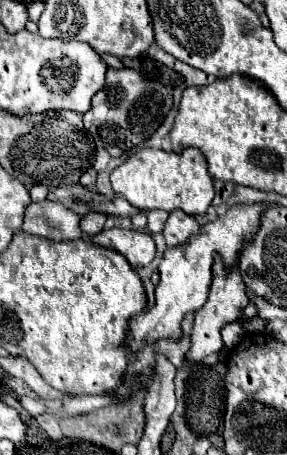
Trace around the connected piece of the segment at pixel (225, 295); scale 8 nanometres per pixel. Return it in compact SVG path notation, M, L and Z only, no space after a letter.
M216 260L216 264L212 266L212 270L214 270L214 278L212 278L212 284L210 284L210 294L208 294L206 304L200 310L196 310L194 332L192 332L192 346L190 346L188 354L186 354L186 358L192 360L192 362L200 362L200 360L204 360L206 356L218 352L224 346L222 344L222 336L220 336L222 324L238 320L240 314L242 314L242 310L250 302L248 296L246 296L246 286L242 282L238 262L232 264L232 268L222 268L220 260Z

